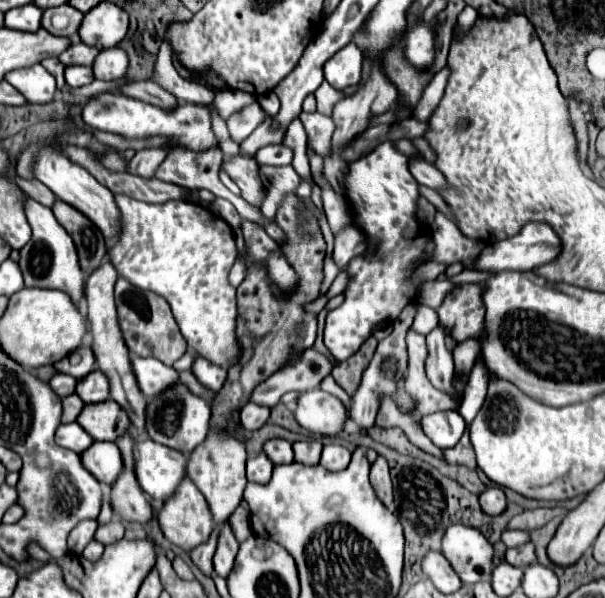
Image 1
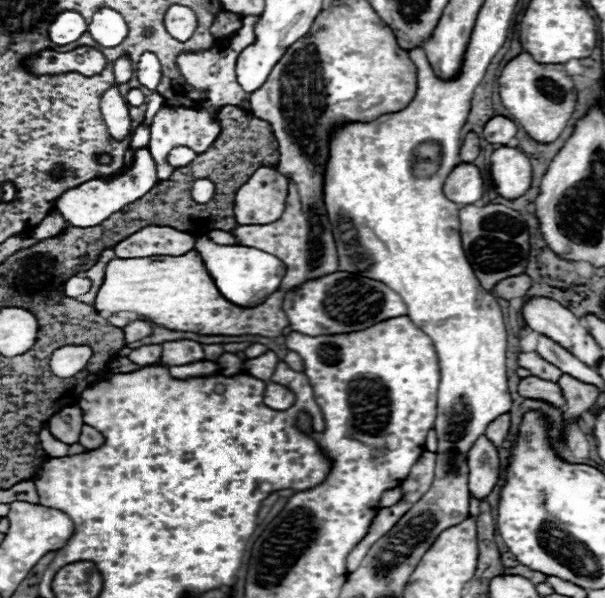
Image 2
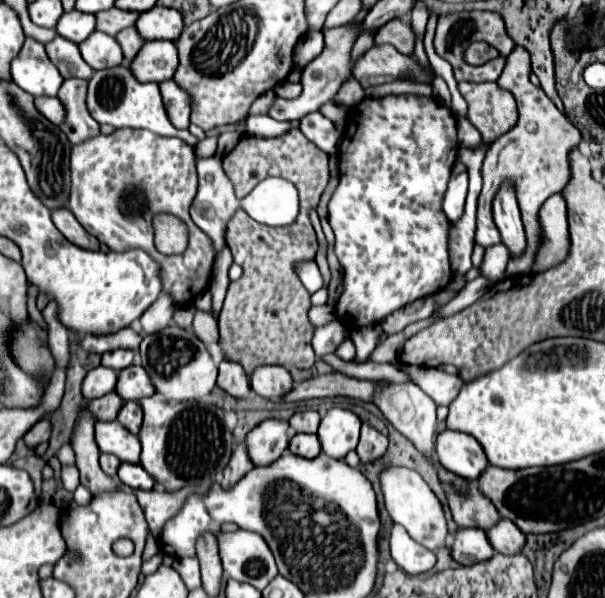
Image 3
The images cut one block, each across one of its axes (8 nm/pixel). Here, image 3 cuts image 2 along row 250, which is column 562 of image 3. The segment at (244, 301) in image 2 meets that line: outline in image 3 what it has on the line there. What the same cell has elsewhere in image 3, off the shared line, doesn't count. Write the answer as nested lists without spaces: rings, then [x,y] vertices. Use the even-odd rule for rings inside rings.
[[[560,194],[550,196],[540,212],[538,222],[542,224],[542,244],[536,252],[532,274],[540,274],[562,264],[570,252],[570,232],[566,220],[566,202]]]

